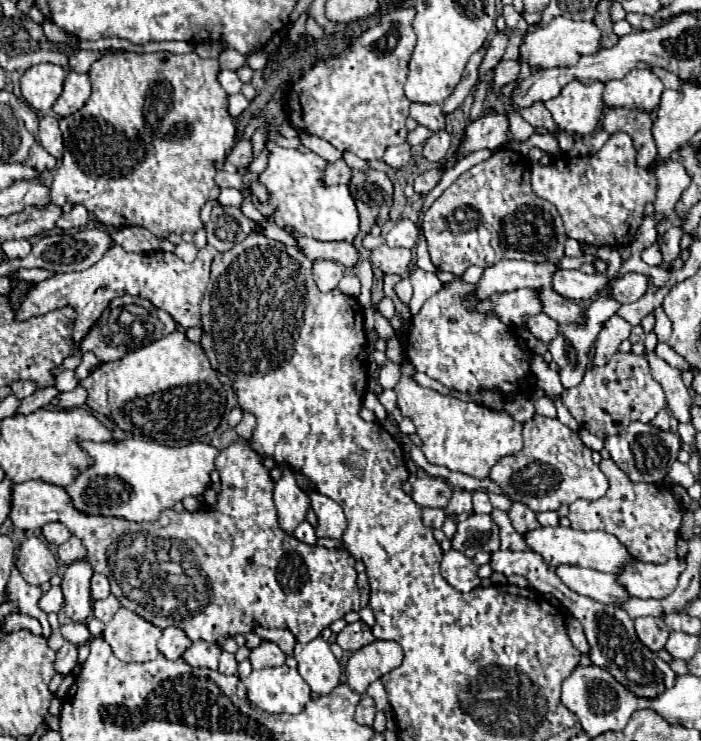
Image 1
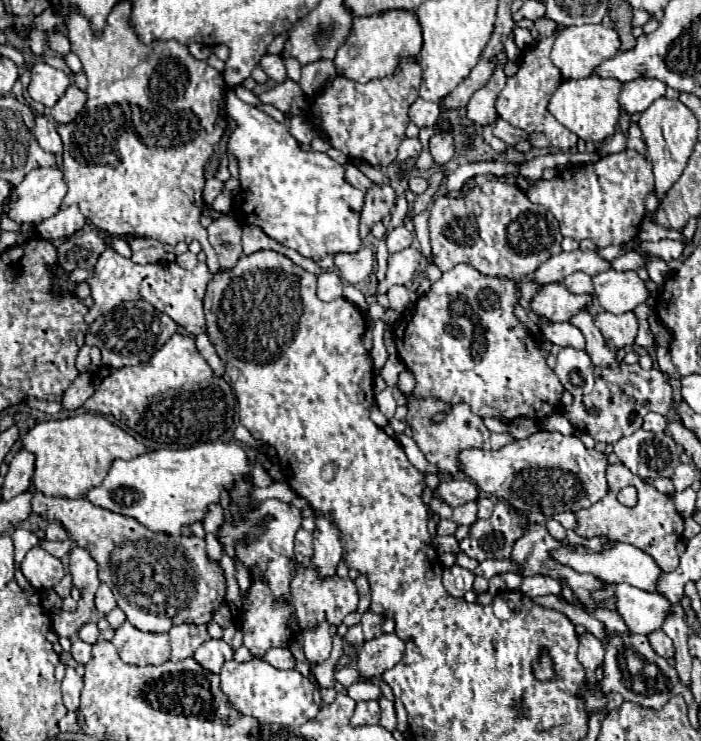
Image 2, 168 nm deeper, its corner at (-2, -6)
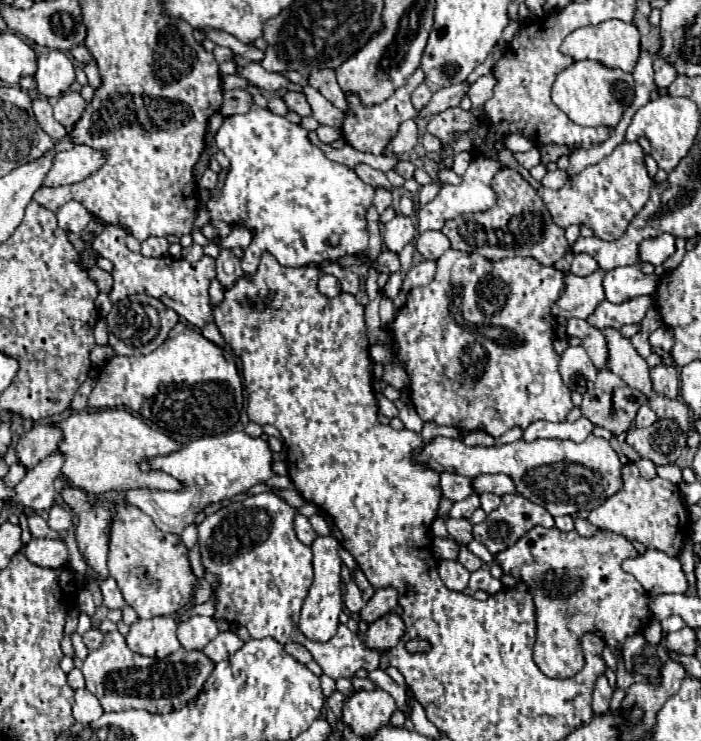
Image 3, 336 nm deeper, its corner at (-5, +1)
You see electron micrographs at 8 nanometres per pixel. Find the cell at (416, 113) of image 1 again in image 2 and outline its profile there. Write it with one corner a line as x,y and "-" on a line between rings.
417,98
409,108
409,118
419,128
433,126
439,116
441,116
441,106
435,102
427,102
423,98

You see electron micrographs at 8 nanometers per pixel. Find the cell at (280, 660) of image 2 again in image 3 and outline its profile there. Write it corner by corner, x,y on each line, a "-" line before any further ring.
288,643
288,645
286,645
286,651
288,651
294,659
298,659
300,663
310,663
310,661
312,661
310,651
308,651
304,645
300,645
300,643

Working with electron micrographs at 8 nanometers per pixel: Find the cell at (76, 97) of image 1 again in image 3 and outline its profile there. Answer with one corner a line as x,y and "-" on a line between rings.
72,91
64,93
54,105
54,119
58,123
62,123
66,129
72,129
74,123
82,117
84,107
86,107
86,103
80,97
80,93
72,93

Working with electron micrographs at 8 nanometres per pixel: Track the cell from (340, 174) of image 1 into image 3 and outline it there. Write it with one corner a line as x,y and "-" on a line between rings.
360,163
360,165
356,165
356,175
364,181
364,183
368,183
368,185
372,185
374,189
376,187
384,187
384,189
392,189
392,185
390,185
390,181
386,179
386,175
382,173
382,171
376,171
376,169
372,169
370,165
364,165
364,163

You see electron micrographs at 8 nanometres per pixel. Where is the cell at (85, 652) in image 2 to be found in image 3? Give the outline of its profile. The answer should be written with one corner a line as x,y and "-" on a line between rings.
92,627
88,633
84,633
84,643
92,651
102,645
102,639
104,639
104,633
100,629
96,629
96,627

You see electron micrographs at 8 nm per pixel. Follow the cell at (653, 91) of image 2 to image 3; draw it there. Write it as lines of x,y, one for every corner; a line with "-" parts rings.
654,57
654,79
656,79
658,89
668,87
676,77
678,77
678,73
676,73
672,63
668,63
662,57

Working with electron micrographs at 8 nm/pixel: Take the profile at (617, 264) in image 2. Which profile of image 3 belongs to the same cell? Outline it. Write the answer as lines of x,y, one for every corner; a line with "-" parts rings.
662,233
654,239
642,241
640,261
650,261
652,265
662,265
672,253
674,253
674,237

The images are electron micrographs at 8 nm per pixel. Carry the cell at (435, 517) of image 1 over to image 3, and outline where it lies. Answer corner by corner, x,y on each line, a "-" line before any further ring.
448,519
446,521
450,539
456,541
458,545
468,545
474,537
472,537
472,525
468,519

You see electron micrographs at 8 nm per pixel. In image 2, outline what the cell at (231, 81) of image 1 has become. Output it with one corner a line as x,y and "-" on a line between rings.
233,88
227,90
227,114
237,122
237,128
229,138
229,152
239,158
239,180
241,180
241,190
245,192
245,200
235,208
239,222
243,224
245,220
247,224
261,226
277,242
313,260
319,260
325,254
359,250
361,248
359,214
363,208
365,192
345,182
343,178
345,168
335,160
331,160
327,154
307,152
307,150
303,152
297,140
289,134
287,124
281,124
271,116
267,116
265,112
257,110
255,106
241,102
235,96

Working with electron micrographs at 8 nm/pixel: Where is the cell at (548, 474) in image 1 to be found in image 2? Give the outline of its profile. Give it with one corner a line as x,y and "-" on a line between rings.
539,430
493,454
489,450
463,450
459,460
463,472
475,480
479,490
497,500
507,500
523,512
541,512
545,516
567,510
577,512
607,494
607,458
597,450
587,450
573,434
563,436
559,432

